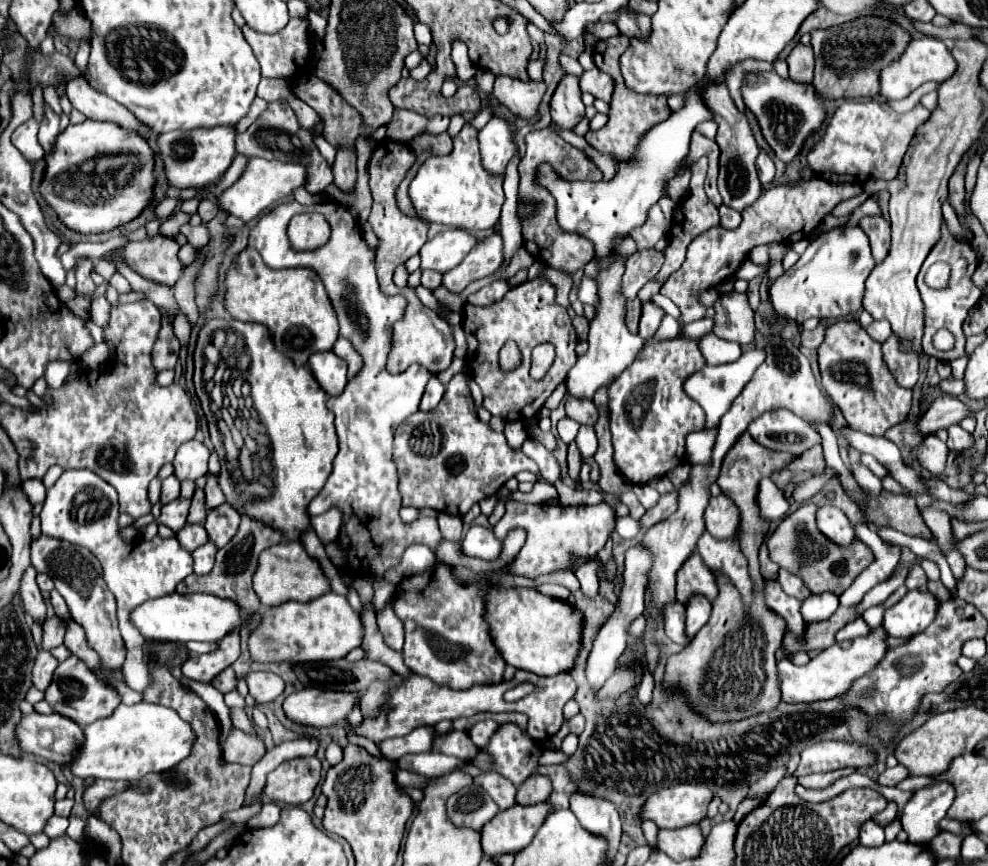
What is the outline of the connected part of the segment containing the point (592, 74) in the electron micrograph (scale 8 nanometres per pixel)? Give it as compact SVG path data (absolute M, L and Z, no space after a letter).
M599 68L587 70L581 76L581 90L593 94L595 98L603 100L603 102L611 102L611 94L613 94L613 80L609 74L601 72Z

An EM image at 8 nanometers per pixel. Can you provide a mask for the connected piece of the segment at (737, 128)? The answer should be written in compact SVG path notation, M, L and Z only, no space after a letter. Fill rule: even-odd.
M711 84L711 88L705 88L703 94L707 96L707 106L713 112L713 120L719 124L715 142L721 148L721 160L719 160L719 192L723 196L723 204L729 208L743 212L749 208L759 196L761 196L761 182L755 170L755 158L757 158L757 142L753 138L749 120L745 112L737 110L733 104L727 86L725 84Z

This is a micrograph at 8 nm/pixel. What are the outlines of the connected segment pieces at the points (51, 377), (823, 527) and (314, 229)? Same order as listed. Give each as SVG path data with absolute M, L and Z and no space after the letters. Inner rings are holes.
M55 361L50 362L45 370L45 380L49 387L58 389L67 378L73 362Z
M821 506L817 510L817 528L821 534L833 544L847 548L855 540L855 532L847 520L847 516L835 506Z
M297 214L289 222L289 238L297 250L311 250L321 246L329 234L331 226L321 214Z

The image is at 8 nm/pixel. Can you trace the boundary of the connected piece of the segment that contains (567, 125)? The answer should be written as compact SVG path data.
M563 76L553 98L551 98L551 118L559 130L573 130L585 116L585 106L581 102L579 78Z

